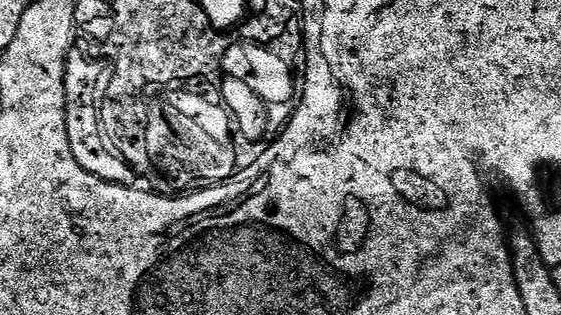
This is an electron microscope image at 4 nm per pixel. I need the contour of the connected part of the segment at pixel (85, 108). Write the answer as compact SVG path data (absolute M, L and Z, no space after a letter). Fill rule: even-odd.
M73 47L69 50L69 55L65 60L64 73L64 93L65 93L65 120L67 121L68 140L71 144L71 151L75 156L75 161L91 173L92 176L99 177L111 184L119 184L129 187L133 178L131 178L136 168L129 170L129 175L117 175L117 163L113 163L111 155L101 155L101 143L97 143L97 122L95 121L92 105L96 102L94 93L102 86L101 79L103 75L103 65L101 59L89 57L85 59L84 53L79 47Z

